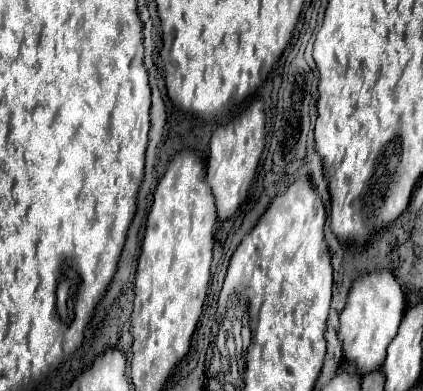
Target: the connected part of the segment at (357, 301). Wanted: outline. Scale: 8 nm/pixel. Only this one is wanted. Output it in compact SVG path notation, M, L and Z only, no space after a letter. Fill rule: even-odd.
M390 269L360 275L352 283L352 289L348 293L348 299L346 299L346 307L340 315L338 337L342 341L344 357L348 361L356 363L356 369L360 375L364 375L370 369L376 369L384 363L386 347L390 345L392 337L398 331L404 309L406 309L404 291Z

